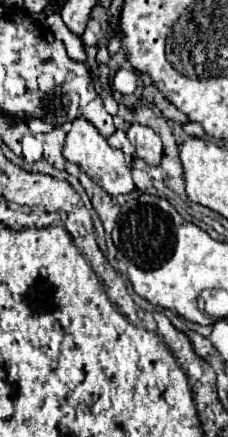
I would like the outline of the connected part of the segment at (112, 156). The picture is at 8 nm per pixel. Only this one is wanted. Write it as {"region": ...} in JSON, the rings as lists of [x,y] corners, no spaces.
{"region":[[[77,117],[73,123],[71,123],[71,129],[67,133],[67,139],[65,139],[65,149],[63,149],[63,157],[75,165],[79,165],[99,187],[103,187],[109,195],[125,195],[125,193],[131,193],[135,189],[135,183],[131,179],[131,171],[125,163],[125,157],[123,157],[123,151],[119,149],[113,149],[109,147],[107,139],[95,129],[93,123],[89,123],[87,119],[83,117]]]}

